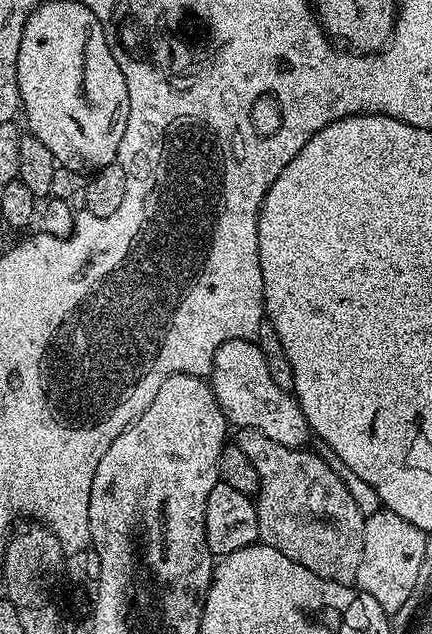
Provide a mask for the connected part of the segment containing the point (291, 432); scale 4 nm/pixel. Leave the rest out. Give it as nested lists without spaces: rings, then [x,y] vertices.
[[[229,339],[221,343],[215,352],[209,384],[232,426],[256,429],[261,435],[269,435],[269,439],[294,449],[308,444],[307,437],[310,438],[312,432],[298,401],[288,390],[273,383],[269,363],[265,363],[265,355],[254,340]]]

